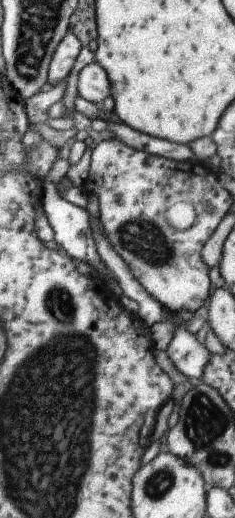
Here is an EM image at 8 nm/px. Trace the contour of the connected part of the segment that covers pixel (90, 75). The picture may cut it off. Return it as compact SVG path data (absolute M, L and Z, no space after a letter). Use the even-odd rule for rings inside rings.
M89 63L79 71L79 82L77 83L78 95L87 102L102 105L103 100L110 96L110 82L107 73L96 63Z

